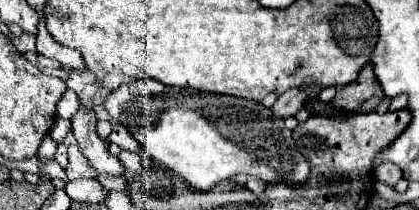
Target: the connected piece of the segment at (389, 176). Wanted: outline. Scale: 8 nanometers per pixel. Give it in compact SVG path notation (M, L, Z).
M386 162L386 164L380 164L380 166L376 168L376 178L378 178L380 182L388 184L388 186L394 186L394 184L402 178L402 170L400 170L396 164Z

